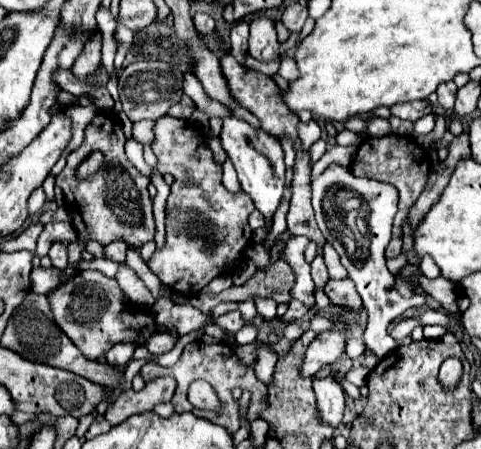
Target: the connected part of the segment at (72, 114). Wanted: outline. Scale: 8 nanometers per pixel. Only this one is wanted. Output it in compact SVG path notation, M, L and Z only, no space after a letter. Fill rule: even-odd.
M88 105L88 107L68 107L68 109L64 109L64 113L72 119L72 141L68 143L68 147L62 151L58 163L54 165L54 169L52 169L54 175L58 175L58 173L64 169L68 153L74 151L74 149L78 149L78 147L82 145L82 141L84 141L84 131L86 131L86 127L92 123L92 119L98 115L98 107L96 107L96 105Z

